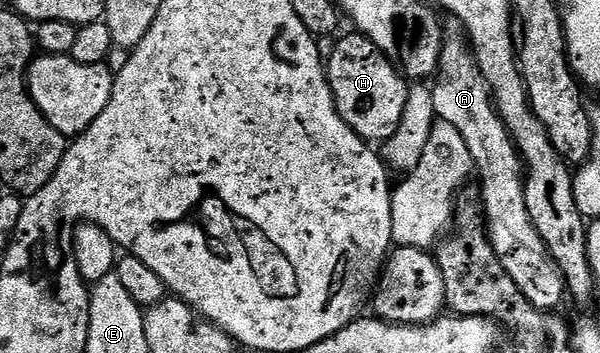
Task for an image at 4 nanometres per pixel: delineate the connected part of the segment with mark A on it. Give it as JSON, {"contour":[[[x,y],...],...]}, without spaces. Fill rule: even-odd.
{"contour":[[[456,32],[444,34],[439,76],[431,85],[436,120],[451,123],[451,127],[455,127],[459,135],[463,135],[467,151],[471,151],[476,176],[481,176],[479,201],[480,204],[485,204],[483,217],[487,222],[489,242],[493,245],[499,263],[503,263],[515,287],[519,287],[521,294],[534,307],[546,311],[556,310],[556,305],[567,297],[565,275],[549,253],[535,223],[531,223],[531,211],[527,211],[525,198],[525,173],[517,144],[513,142],[513,136],[497,113],[489,84],[485,82],[483,71],[477,66],[477,58],[473,55],[466,34]]]}

